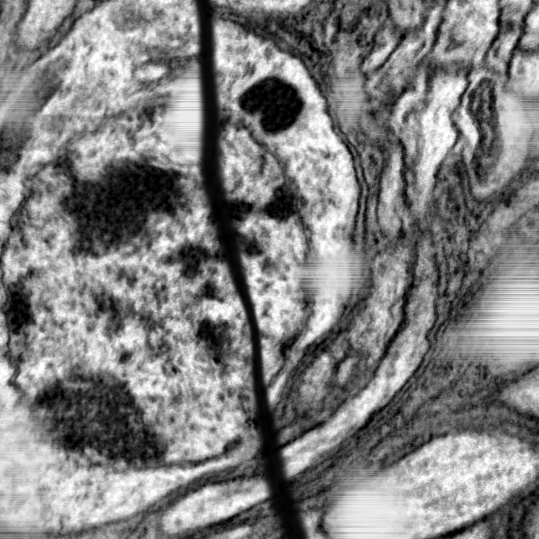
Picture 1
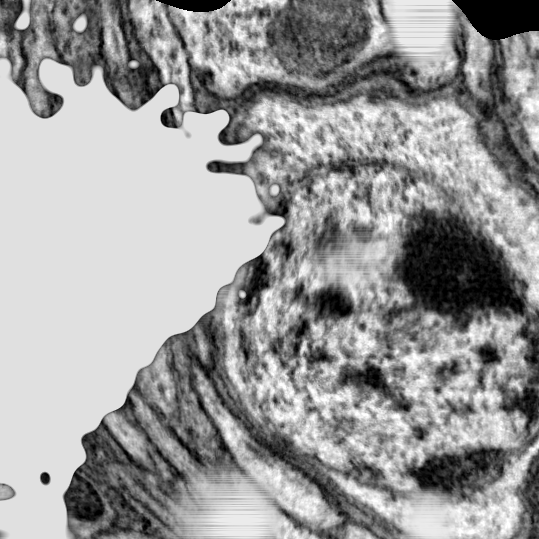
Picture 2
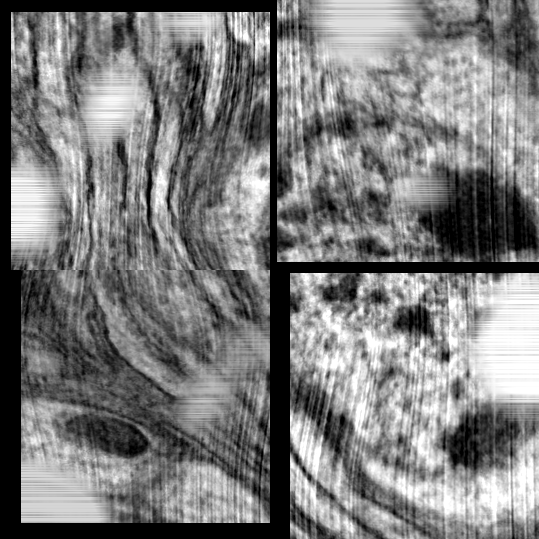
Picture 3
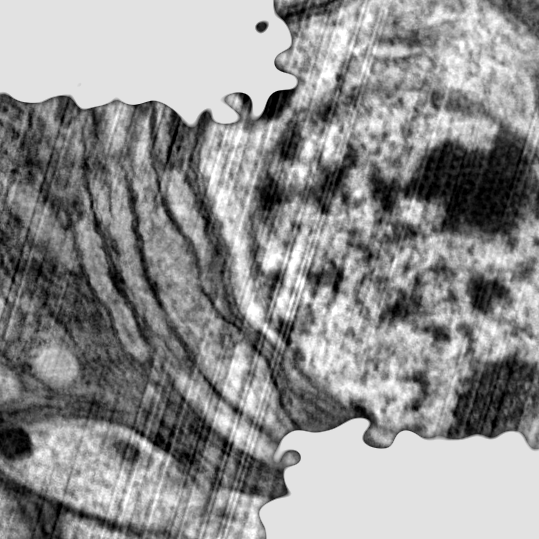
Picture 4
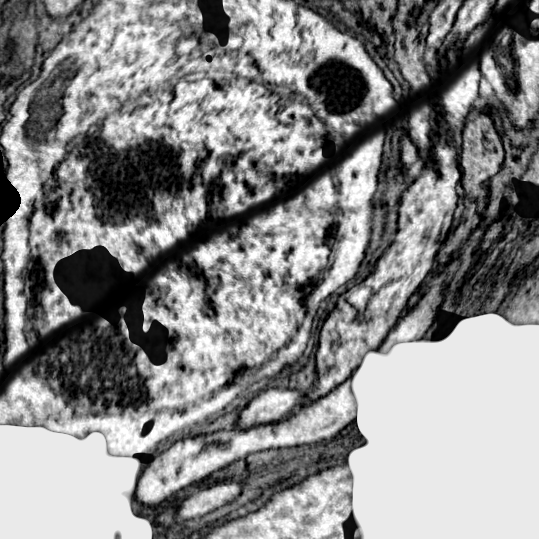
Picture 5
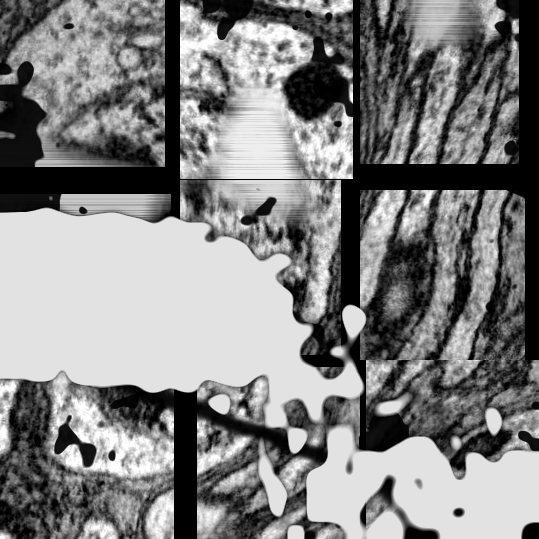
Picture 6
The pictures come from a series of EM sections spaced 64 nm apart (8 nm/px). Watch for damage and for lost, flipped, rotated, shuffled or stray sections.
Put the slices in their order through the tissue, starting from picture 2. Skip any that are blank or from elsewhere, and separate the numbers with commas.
2, 3, 6, 4, 5, 1

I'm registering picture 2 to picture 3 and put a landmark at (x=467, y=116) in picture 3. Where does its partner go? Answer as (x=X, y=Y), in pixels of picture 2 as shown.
(x=443, y=160)

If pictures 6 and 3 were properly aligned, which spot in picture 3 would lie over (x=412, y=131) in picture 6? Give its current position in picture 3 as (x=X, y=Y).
(x=151, y=183)

